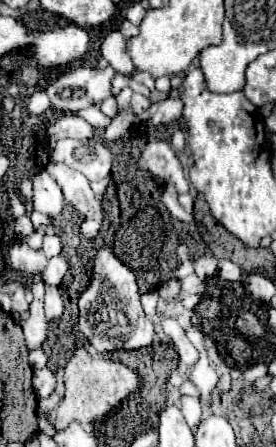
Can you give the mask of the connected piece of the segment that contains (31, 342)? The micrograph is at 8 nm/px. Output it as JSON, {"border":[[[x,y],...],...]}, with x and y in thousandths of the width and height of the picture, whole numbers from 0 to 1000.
{"border":[[[127,620],[120,624],[120,678],[112,678],[112,705],[98,709],[98,718],[76,727],[83,745],[91,745],[91,772],[105,785],[156,776],[170,745],[178,745],[178,718],[163,714],[156,700],[156,655],[163,655],[163,633]]]}

